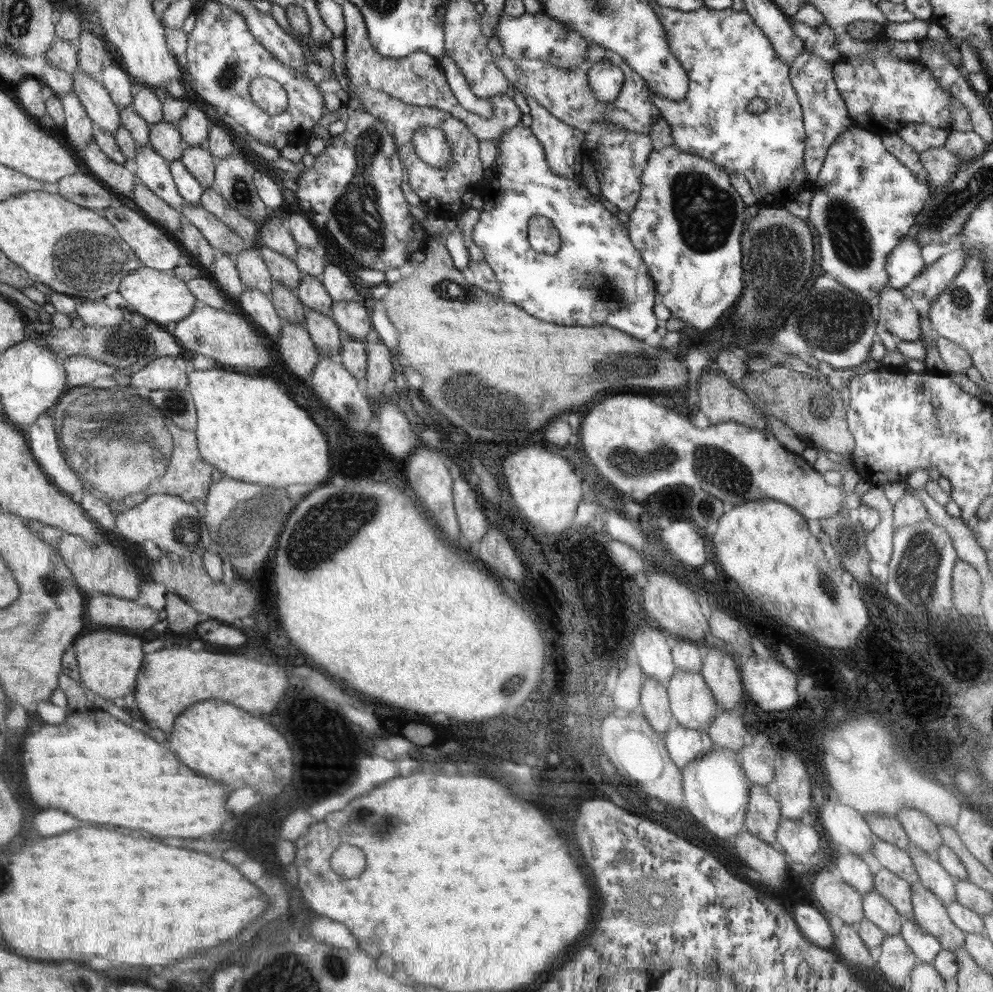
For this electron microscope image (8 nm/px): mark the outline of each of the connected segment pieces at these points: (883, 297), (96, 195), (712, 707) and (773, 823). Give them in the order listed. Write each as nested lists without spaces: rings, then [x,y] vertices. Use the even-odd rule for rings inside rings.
[[[885,286],[877,296],[875,307],[880,310],[876,321],[886,326],[894,338],[903,342],[920,340],[921,316],[901,290]]]
[[[73,174],[58,181],[58,194],[77,206],[102,212],[113,205],[114,196],[88,174]]]
[[[678,670],[666,684],[669,708],[678,724],[690,730],[707,730],[719,709],[699,672]]]
[[[752,786],[750,790],[750,804],[746,812],[746,826],[748,832],[760,840],[772,844],[777,841],[777,830],[781,816],[781,806],[770,793],[767,786]]]

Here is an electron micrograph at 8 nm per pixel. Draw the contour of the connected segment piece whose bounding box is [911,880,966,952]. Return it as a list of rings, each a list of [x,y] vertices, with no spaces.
[[[919,880],[911,885],[915,923],[940,942],[942,951],[955,952],[965,946],[966,933],[949,919],[946,907]]]

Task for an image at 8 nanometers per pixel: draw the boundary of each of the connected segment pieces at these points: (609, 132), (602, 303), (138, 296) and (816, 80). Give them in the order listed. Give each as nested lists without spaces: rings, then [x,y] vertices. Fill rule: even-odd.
[[[593,124],[585,133],[588,146],[594,150],[594,160],[599,173],[598,194],[612,207],[619,211],[630,213],[637,206],[642,188],[641,176],[646,161],[653,152],[653,142],[646,134],[636,131],[626,131],[625,128],[613,124]]]
[[[518,124],[502,134],[494,168],[490,190],[481,195],[484,208],[473,226],[473,242],[480,247],[485,262],[494,271],[503,301],[522,307],[544,322],[560,326],[608,325],[642,341],[656,332],[654,279],[648,276],[648,267],[640,260],[641,251],[632,246],[629,230],[585,186],[553,171],[545,157],[545,149],[530,127]],[[534,217],[548,217],[560,231],[561,248],[556,254],[539,253],[531,246],[528,228],[530,218]]]
[[[144,264],[142,268],[124,276],[117,291],[126,299],[128,308],[132,309],[132,312],[138,312],[139,315],[142,314],[142,317],[146,316],[158,324],[178,322],[193,312],[198,300],[187,284],[184,284],[182,280],[176,280],[172,274],[174,274],[173,270],[154,270],[153,267],[148,268]]]
[[[805,50],[801,56],[789,63],[793,88],[800,98],[802,110],[804,110],[804,123],[807,126],[807,145],[805,148],[805,169],[808,173],[808,182],[816,180],[820,176],[821,166],[825,162],[830,146],[842,134],[848,132],[853,125],[853,119],[845,104],[845,98],[837,86],[834,64],[826,62],[824,58],[818,58],[812,51]]]

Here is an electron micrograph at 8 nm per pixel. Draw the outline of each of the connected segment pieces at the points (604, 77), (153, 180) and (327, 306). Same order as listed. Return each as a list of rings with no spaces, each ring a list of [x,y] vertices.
[[[610,60],[594,63],[588,70],[588,86],[598,102],[610,104],[621,96],[625,86],[625,74]]]
[[[150,144],[137,148],[135,161],[135,174],[142,184],[172,208],[182,209],[186,206],[185,197],[177,189],[169,162],[152,149]]]
[[[306,274],[301,280],[301,284],[293,290],[293,293],[307,309],[331,316],[334,302],[320,278]]]

